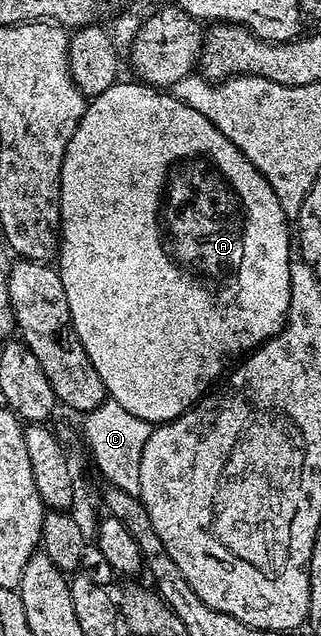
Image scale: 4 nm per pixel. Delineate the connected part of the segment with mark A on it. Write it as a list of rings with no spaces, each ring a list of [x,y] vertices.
[[[119,81],[108,89],[104,89],[104,93],[93,96],[86,104],[86,112],[82,114],[82,120],[76,133],[72,133],[72,141],[68,141],[68,149],[64,153],[64,165],[62,166],[62,230],[56,266],[58,276],[64,281],[64,293],[68,293],[68,309],[72,313],[72,325],[80,337],[80,345],[84,345],[84,353],[88,353],[92,365],[96,365],[96,373],[100,373],[100,381],[104,381],[107,396],[115,399],[120,405],[124,405],[124,409],[128,409],[128,413],[148,421],[151,425],[157,425],[166,423],[169,419],[175,419],[178,415],[183,415],[188,408],[193,407],[203,395],[215,386],[214,378],[222,370],[224,370],[223,372],[227,370],[226,362],[229,359],[235,358],[234,360],[237,360],[243,353],[249,353],[255,347],[261,347],[272,336],[278,335],[282,331],[282,326],[286,324],[286,314],[290,304],[292,223],[287,219],[280,201],[276,198],[276,193],[272,193],[272,185],[268,185],[268,181],[262,176],[260,169],[256,169],[256,165],[252,165],[252,161],[248,161],[248,157],[244,157],[244,153],[240,153],[240,149],[236,149],[236,145],[232,145],[232,141],[228,141],[228,137],[224,137],[224,133],[220,133],[220,129],[216,129],[216,125],[212,125],[212,121],[208,121],[208,117],[204,117],[204,113],[196,113],[196,109],[181,103],[173,93],[163,93],[141,81],[133,82]]]

